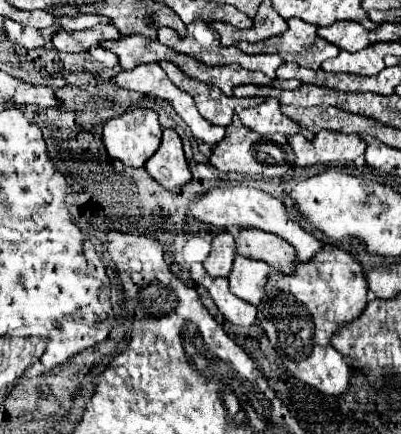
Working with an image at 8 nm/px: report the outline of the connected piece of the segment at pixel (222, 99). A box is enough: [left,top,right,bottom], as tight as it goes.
[160,61,266,127]

